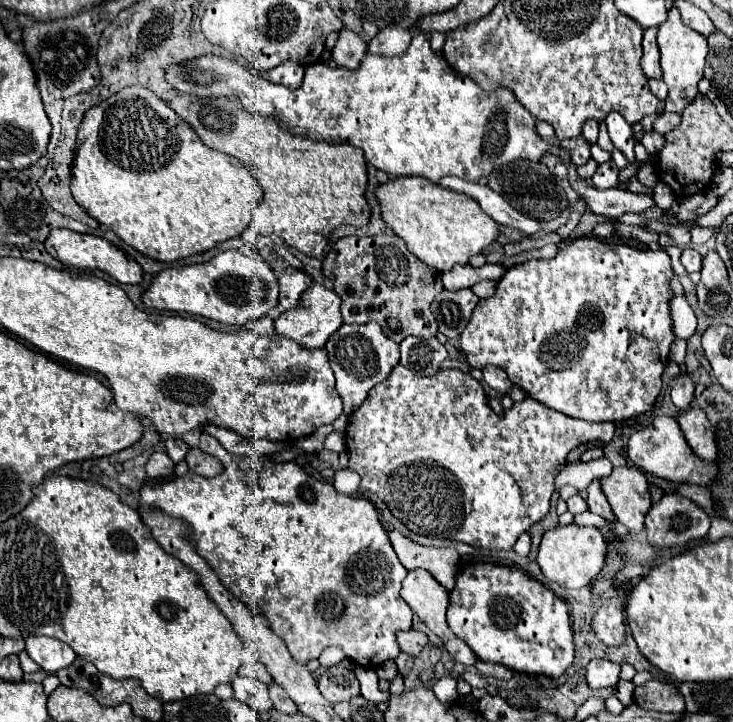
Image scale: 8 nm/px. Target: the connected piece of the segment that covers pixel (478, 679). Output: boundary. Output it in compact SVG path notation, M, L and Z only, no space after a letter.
M464 672L459 678L467 681L472 688L487 688L488 683L484 677L477 673Z

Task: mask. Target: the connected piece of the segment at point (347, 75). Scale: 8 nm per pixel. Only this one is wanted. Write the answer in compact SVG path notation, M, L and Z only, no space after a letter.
M423 31L413 33L411 45L405 55L383 57L367 53L355 73L345 67L327 67L325 63L309 65L305 69L305 79L299 89L287 89L271 83L269 79L251 71L247 65L217 55L203 55L187 63L167 65L165 81L177 93L189 93L199 97L237 97L253 113L275 115L281 127L295 135L305 135L315 141L333 139L333 143L339 141L359 147L363 149L365 159L373 167L393 177L421 175L431 179L433 183L439 183L439 179L445 175L457 175L465 181L479 183L479 179L491 175L491 171L511 161L523 159L541 163L543 157L549 155L553 149L553 145L539 137L539 133L535 131L533 115L529 115L529 111L521 107L521 103L517 103L517 97L507 87L483 91L473 79L453 71L453 67L445 63L445 55L431 49L431 41Z

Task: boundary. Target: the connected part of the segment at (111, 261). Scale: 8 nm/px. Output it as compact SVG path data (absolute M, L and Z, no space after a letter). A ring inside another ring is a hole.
M57 229L57 231L51 231L49 239L45 241L45 249L49 251L49 255L53 255L55 259L59 259L61 263L65 263L69 267L99 269L99 271L111 275L113 279L117 279L119 283L127 283L127 285L141 285L141 281L143 281L141 265L133 259L127 259L127 255L121 249L117 249L115 245L111 245L103 237L95 237L95 235L87 235L87 233L75 233L69 229Z

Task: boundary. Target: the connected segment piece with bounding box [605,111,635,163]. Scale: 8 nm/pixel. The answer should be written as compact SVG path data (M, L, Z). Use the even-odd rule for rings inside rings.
M613 111L613 113L607 115L605 123L607 123L607 131L609 131L609 137L611 137L613 145L625 153L629 163L635 161L635 155L633 155L635 141L631 137L633 135L631 133L631 125L625 121L625 117L619 111Z

